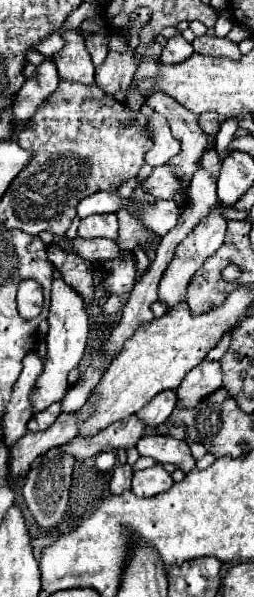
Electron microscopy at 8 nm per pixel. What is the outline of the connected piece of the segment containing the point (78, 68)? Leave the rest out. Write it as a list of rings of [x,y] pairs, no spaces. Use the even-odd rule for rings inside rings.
[[[62,28],[60,34],[66,40],[66,46],[58,54],[54,54],[54,62],[58,66],[60,78],[80,82],[80,84],[92,84],[94,82],[94,64],[84,46],[84,38],[80,36],[80,30]]]

